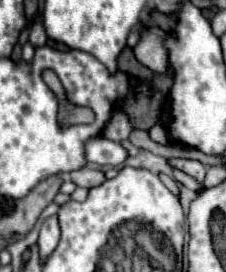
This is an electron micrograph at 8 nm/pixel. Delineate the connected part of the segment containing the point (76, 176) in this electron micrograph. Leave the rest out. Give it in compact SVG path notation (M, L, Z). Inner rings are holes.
M81 167L77 171L71 171L69 173L69 179L79 185L79 187L99 187L103 181L105 181L105 173L103 171L95 171L95 169L89 169L89 167Z

